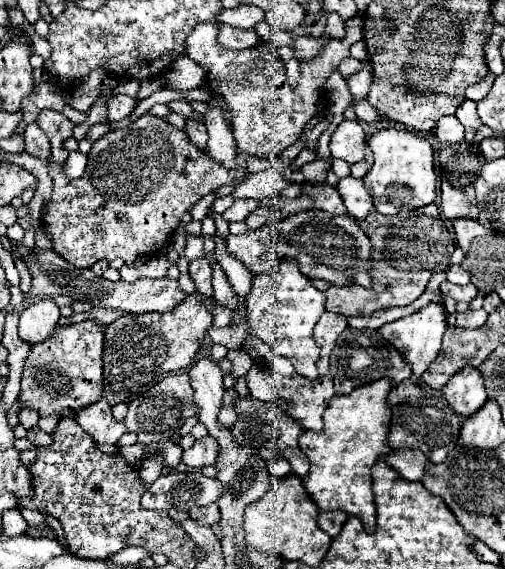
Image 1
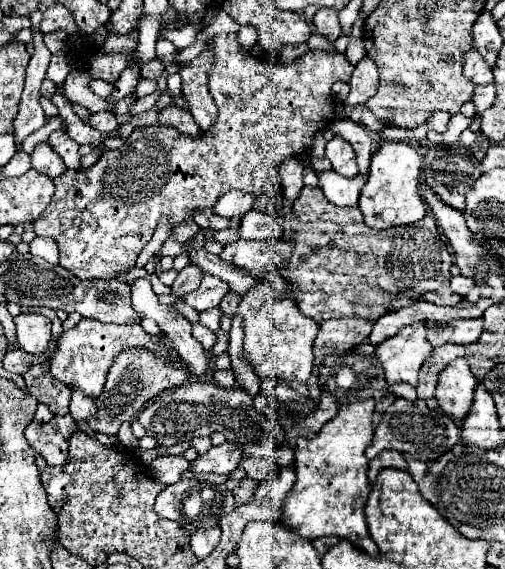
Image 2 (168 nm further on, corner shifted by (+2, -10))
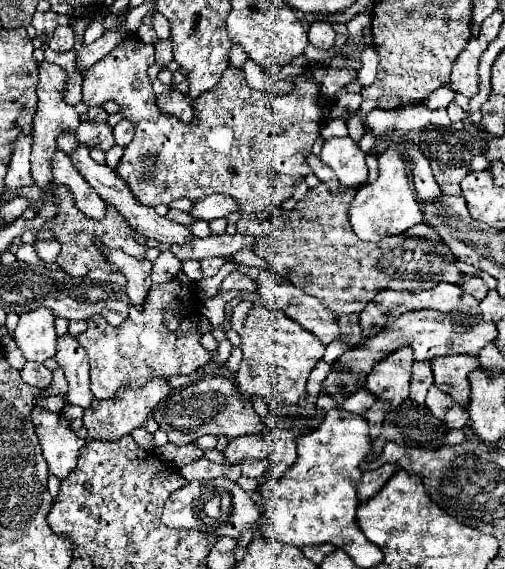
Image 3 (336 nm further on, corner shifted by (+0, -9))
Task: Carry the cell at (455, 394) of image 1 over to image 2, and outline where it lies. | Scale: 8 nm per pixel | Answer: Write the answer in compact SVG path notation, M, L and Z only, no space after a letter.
M457 358L449 362L439 372L439 382L435 388L435 398L439 402L439 408L445 414L461 420L471 408L475 386L477 386L477 380L471 374L465 358Z

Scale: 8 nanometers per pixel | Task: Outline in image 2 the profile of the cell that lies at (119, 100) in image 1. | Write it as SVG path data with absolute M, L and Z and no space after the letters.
M97 112L97 114L91 114L91 118L87 118L85 124L91 126L91 128L95 128L95 130L99 130L99 132L103 132L103 134L113 132L113 130L119 126L115 114L111 114L111 112Z

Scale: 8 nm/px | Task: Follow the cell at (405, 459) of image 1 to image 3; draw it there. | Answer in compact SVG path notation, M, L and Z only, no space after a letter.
M385 463L385 465L381 465L381 467L375 469L375 471L365 471L363 477L361 477L361 481L357 483L357 497L359 497L359 501L365 501L365 499L373 497L373 495L387 483L387 479L389 479L397 469L399 469L399 467L393 465L393 463Z

